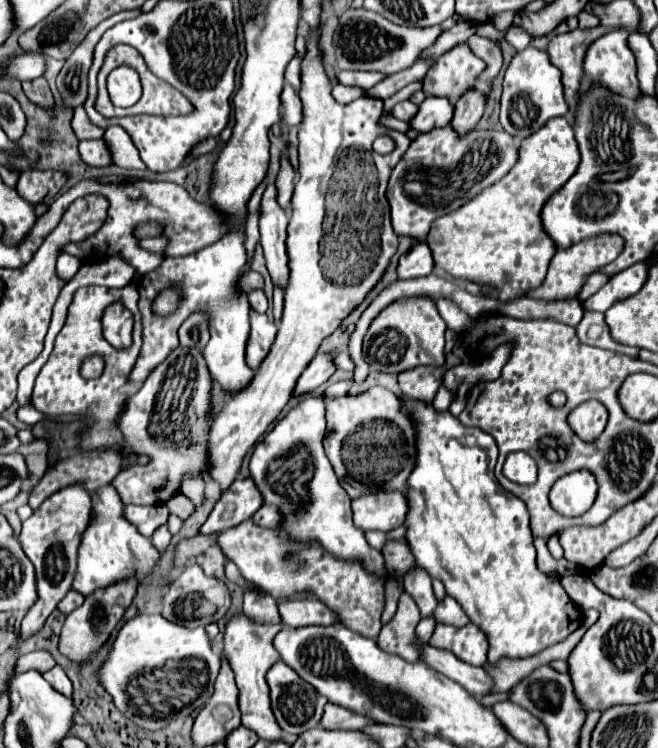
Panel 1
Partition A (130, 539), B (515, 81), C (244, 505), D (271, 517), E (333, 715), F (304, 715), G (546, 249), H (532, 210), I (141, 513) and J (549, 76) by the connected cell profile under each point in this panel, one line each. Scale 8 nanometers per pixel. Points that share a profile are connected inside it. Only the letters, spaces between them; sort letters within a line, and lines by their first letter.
A
B J
C
D
E
F
G H
I

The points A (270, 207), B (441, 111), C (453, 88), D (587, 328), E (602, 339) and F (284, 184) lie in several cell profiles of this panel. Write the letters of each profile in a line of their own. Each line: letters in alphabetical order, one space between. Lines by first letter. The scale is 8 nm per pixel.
A
B
C
D E
F

